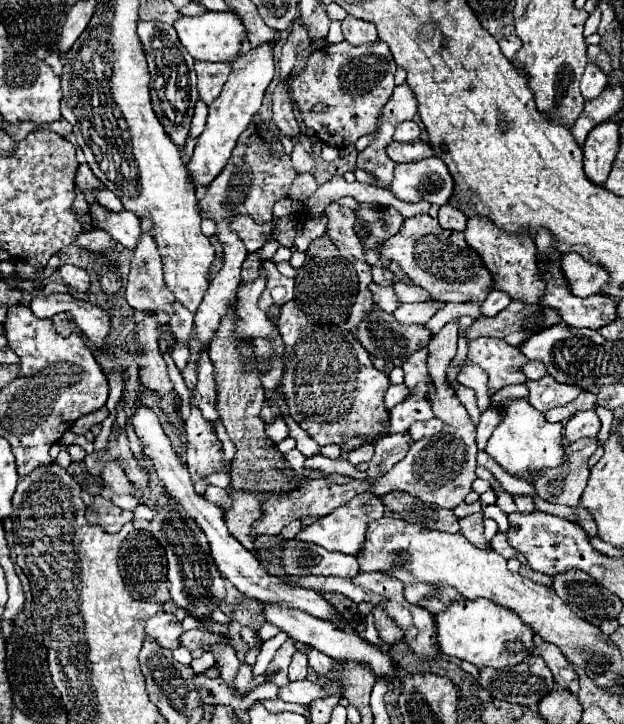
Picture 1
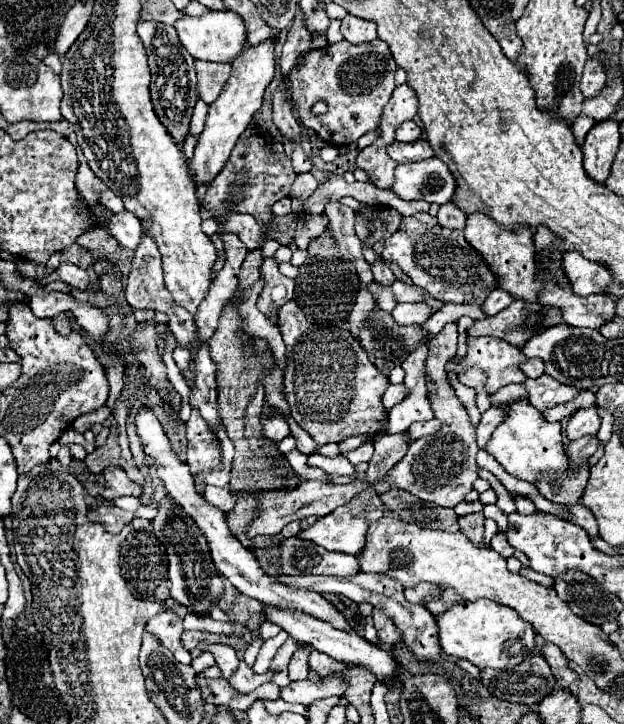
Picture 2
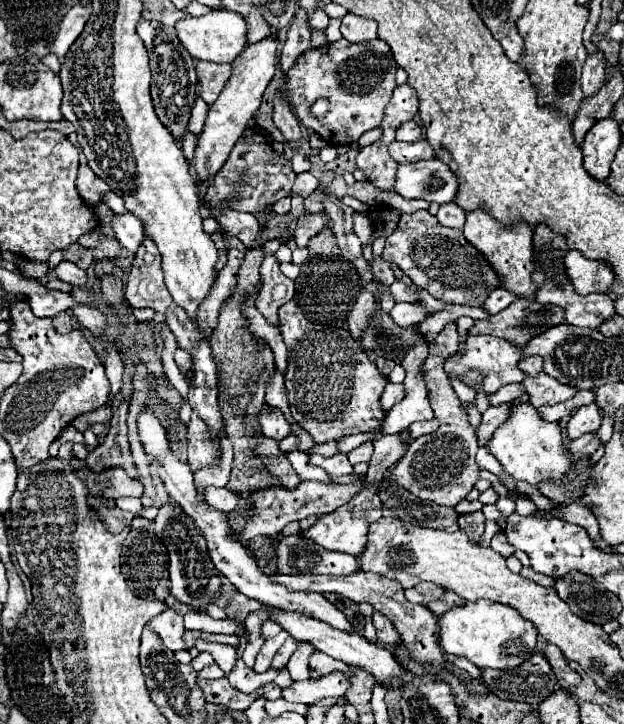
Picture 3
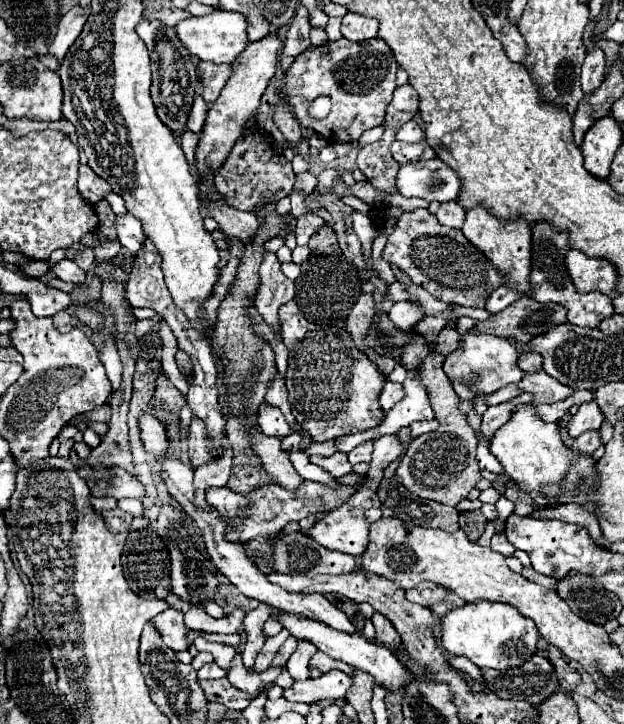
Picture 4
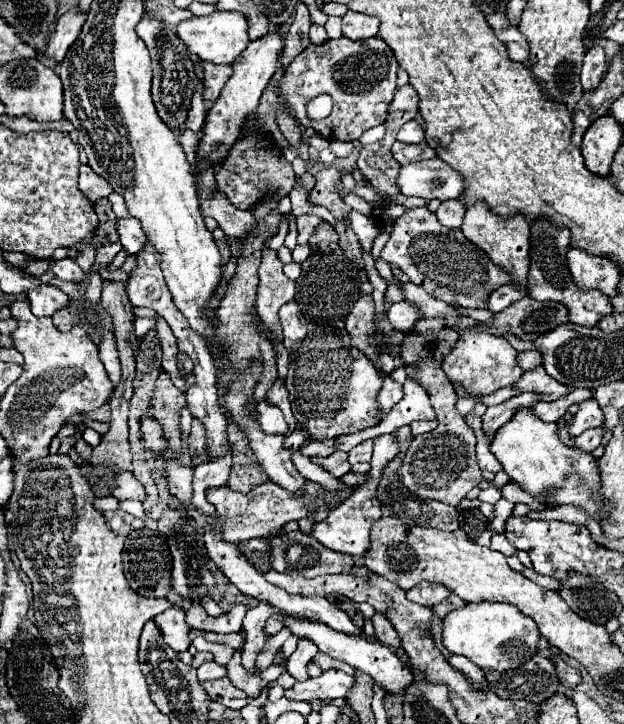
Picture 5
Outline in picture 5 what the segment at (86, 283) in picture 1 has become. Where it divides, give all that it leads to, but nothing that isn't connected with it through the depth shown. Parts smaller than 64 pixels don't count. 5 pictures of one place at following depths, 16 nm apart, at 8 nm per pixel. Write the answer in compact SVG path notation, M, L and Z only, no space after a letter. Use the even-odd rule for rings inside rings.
M48 258L46 262L48 262L48 270L54 272L56 276L60 276L62 280L76 280L76 282L84 280L84 272L72 258L62 258L62 260Z

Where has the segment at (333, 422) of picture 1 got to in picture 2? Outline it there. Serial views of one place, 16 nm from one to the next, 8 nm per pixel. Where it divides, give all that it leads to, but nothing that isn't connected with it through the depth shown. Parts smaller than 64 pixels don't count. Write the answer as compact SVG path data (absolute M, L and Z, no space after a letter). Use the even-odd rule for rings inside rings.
M294 300L280 308L278 328L288 350L284 390L290 414L314 442L328 444L354 434L380 432L386 420L380 398L388 386L388 378L370 362L356 338L352 338L348 330L338 330L338 326L316 328L308 324Z

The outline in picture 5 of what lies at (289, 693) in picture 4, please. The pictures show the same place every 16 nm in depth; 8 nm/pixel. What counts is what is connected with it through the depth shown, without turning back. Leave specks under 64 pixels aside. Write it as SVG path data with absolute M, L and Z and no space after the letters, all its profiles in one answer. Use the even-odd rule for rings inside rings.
M330 668L330 670L324 670L318 678L296 682L294 688L286 690L284 696L290 700L304 700L304 702L312 698L320 698L320 700L344 698L354 682L356 682L354 676L348 676L346 672Z

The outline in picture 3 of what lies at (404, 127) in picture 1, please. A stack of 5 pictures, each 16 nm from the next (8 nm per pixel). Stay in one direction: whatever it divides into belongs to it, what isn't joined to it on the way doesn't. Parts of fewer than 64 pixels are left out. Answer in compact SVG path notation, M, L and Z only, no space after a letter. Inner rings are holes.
M414 120L404 122L404 124L398 128L398 132L396 132L396 140L400 140L400 142L418 142L418 140L422 140L422 138L424 138L422 128L420 128Z

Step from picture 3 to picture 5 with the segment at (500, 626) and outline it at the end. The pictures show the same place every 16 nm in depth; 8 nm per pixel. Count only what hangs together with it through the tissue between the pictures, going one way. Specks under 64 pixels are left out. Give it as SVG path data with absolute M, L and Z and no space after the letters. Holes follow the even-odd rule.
M466 604L444 618L442 642L450 654L462 654L482 670L514 670L524 666L538 652L540 632L536 622L518 612L512 604Z

